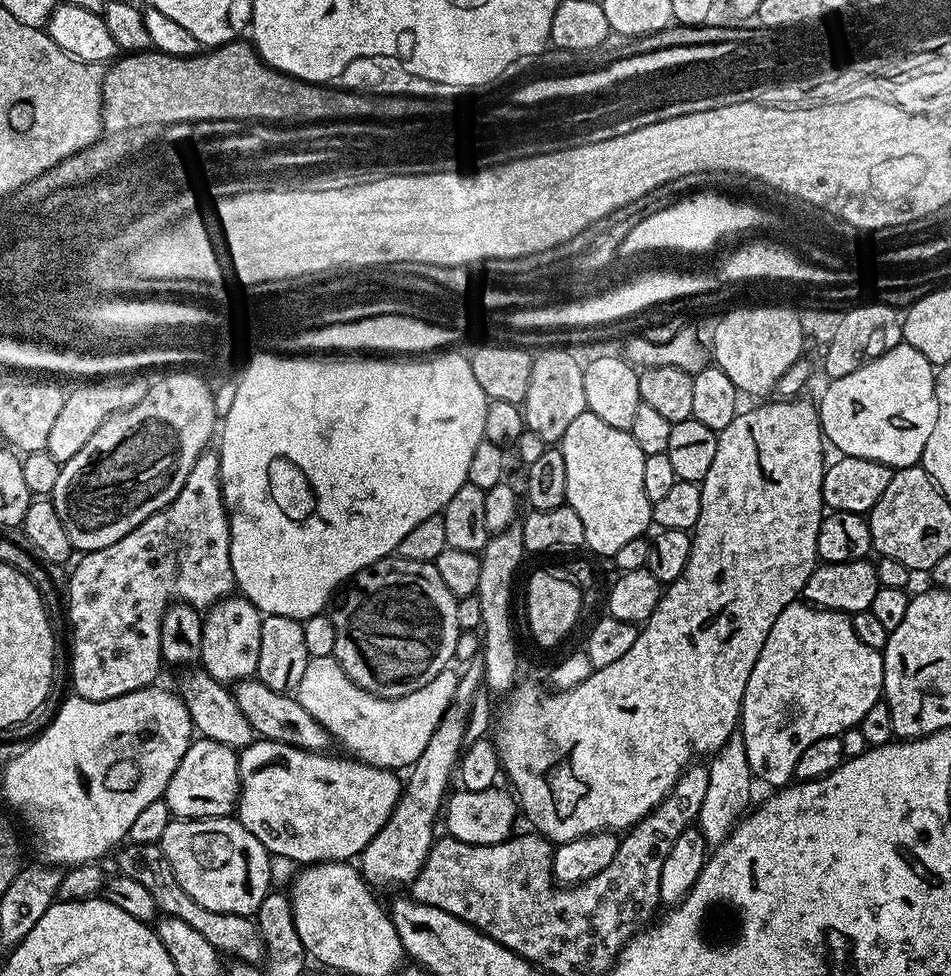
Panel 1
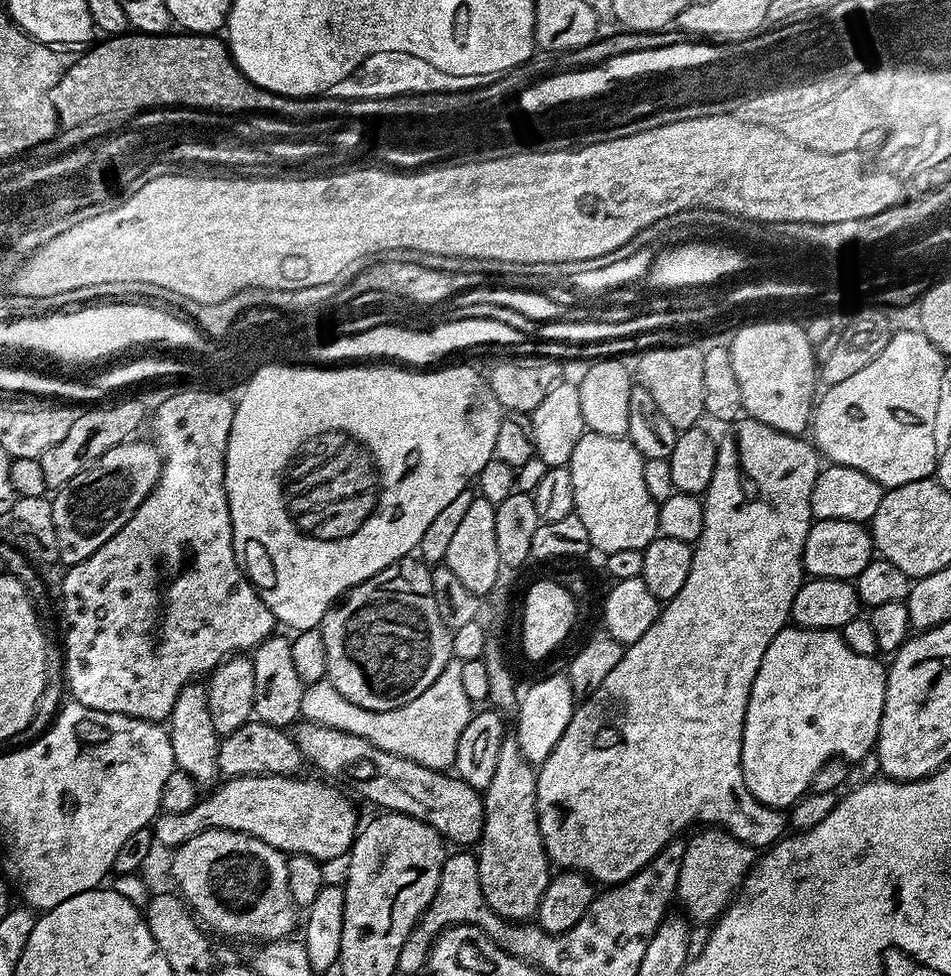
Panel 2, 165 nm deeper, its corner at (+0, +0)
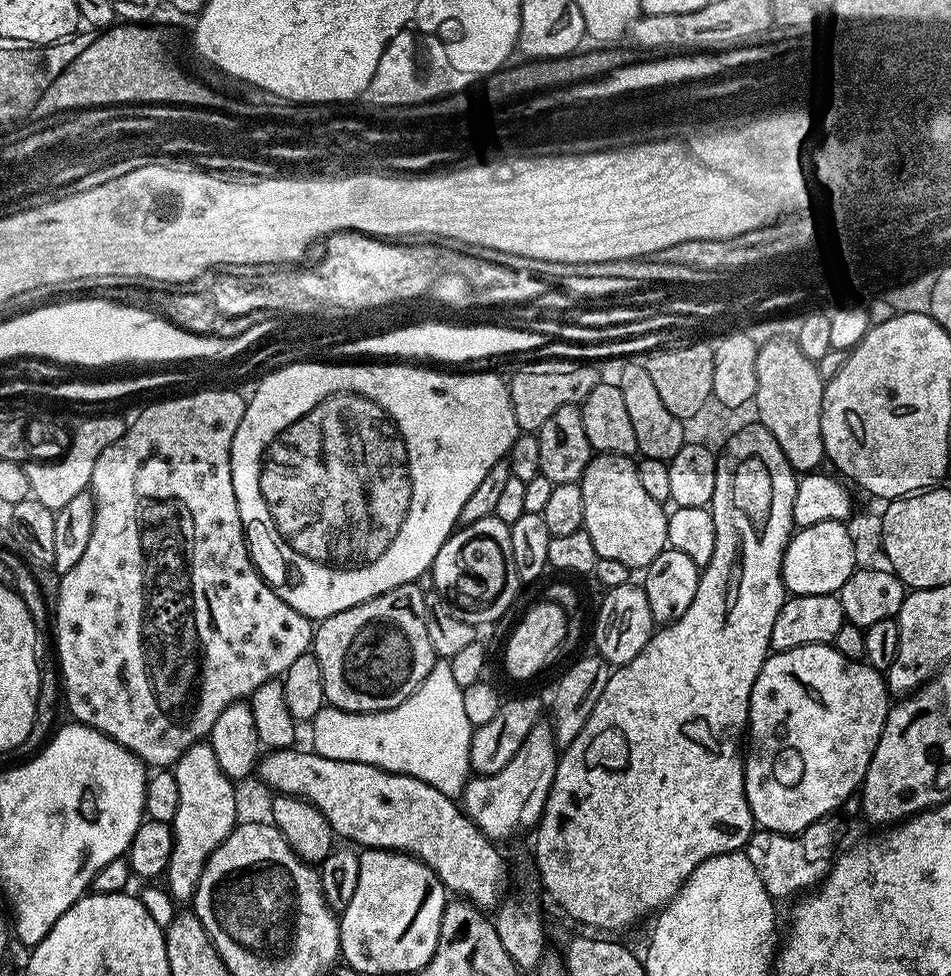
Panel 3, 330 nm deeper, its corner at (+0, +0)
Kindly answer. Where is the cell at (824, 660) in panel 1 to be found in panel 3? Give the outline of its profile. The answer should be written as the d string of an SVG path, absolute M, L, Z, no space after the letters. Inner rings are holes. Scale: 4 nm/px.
M832 644L798 646L794 650L782 650L769 654L754 682L754 690L750 694L750 706L748 707L747 731L750 733L750 740L752 736L752 745L749 748L747 745L746 748L744 789L752 811L753 821L766 831L804 834L812 823L818 823L824 816L829 816L840 810L846 802L846 798L856 794L864 783L864 775L870 766L870 758L878 746L878 738L882 734L882 726L888 717L889 707L890 693L885 677L864 660L851 660L846 658L846 654L838 654L838 650Z

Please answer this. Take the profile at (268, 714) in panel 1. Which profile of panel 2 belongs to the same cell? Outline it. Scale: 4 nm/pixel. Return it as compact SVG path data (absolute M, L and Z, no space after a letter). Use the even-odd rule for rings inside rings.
M297 723L294 739L301 757L307 763L309 760L318 771L333 776L328 777L333 781L345 780L358 795L377 804L377 809L401 812L412 819L422 820L440 833L445 841L453 840L456 846L472 846L479 841L484 829L484 798L459 776L427 768L398 754L390 754L374 746L374 742L358 738L358 734L334 730L330 726Z

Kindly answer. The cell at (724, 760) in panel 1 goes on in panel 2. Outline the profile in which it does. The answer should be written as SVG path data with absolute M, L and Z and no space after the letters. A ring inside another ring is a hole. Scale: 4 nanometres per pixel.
M700 830L696 837L684 845L682 870L678 874L676 895L684 903L683 911L693 921L715 922L732 903L744 878L758 859L757 849L742 843L723 830Z

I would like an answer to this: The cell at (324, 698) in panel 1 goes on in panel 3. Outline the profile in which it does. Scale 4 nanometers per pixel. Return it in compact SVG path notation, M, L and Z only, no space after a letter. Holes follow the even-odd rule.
M437 659L430 674L416 687L414 694L385 712L347 712L325 706L314 714L311 751L322 758L373 764L387 772L418 778L453 798L463 797L472 763L470 742L474 725L462 706L464 689L454 682L448 660Z

